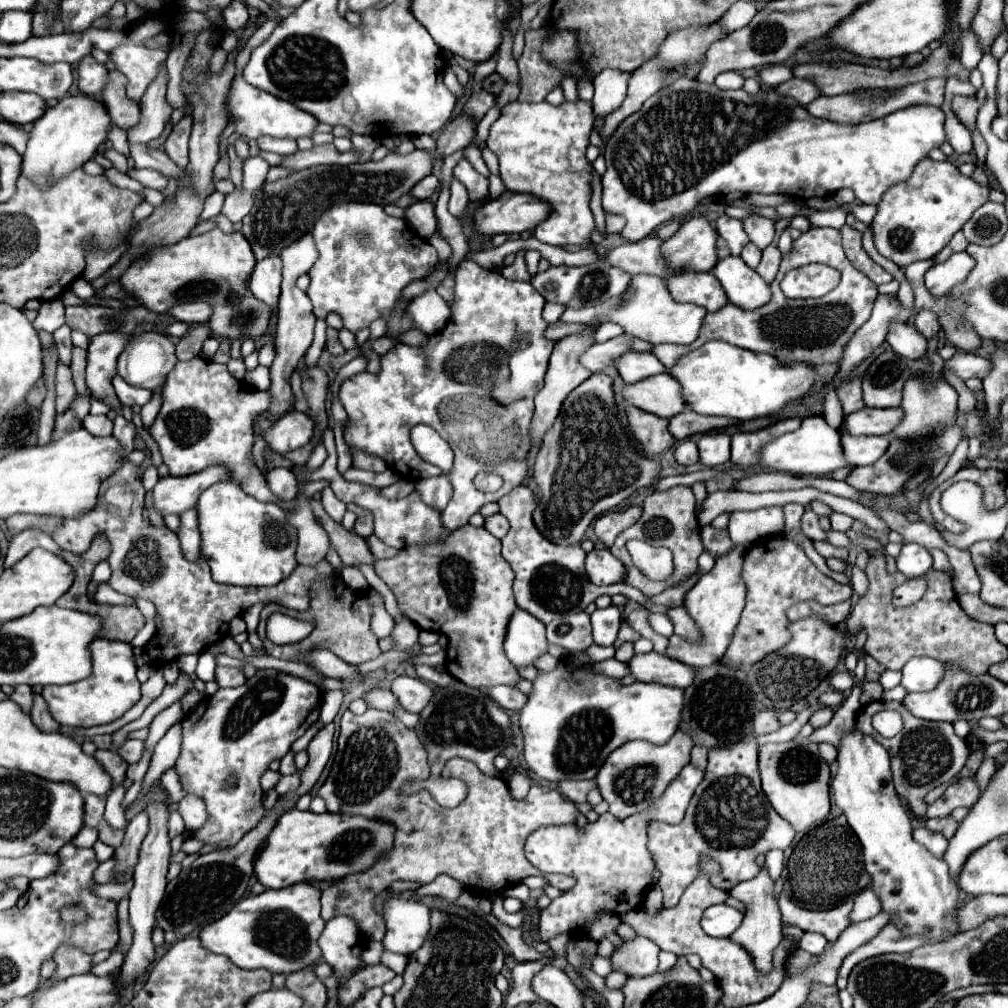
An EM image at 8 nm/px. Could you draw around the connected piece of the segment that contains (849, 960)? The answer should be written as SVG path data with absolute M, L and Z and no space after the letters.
M884 926L876 938L872 938L868 944L862 944L860 948L856 948L856 952L852 952L850 956L844 958L840 972L838 972L838 988L844 990L846 988L846 980L848 974L852 972L852 968L872 956L880 956L880 954L888 954L888 952L912 952L914 948L922 946L924 942L920 938L902 938L902 934L894 928L894 926Z

